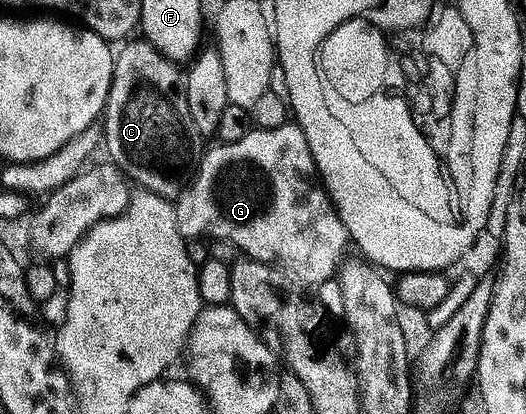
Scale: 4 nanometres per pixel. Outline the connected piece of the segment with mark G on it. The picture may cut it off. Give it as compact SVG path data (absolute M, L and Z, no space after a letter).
M296 124L275 130L254 128L236 143L217 145L201 155L192 185L177 199L178 227L183 238L228 241L247 259L279 267L307 287L319 288L326 282L334 282L347 257L346 249L352 246L350 233L322 184L312 148L308 148L301 128Z

